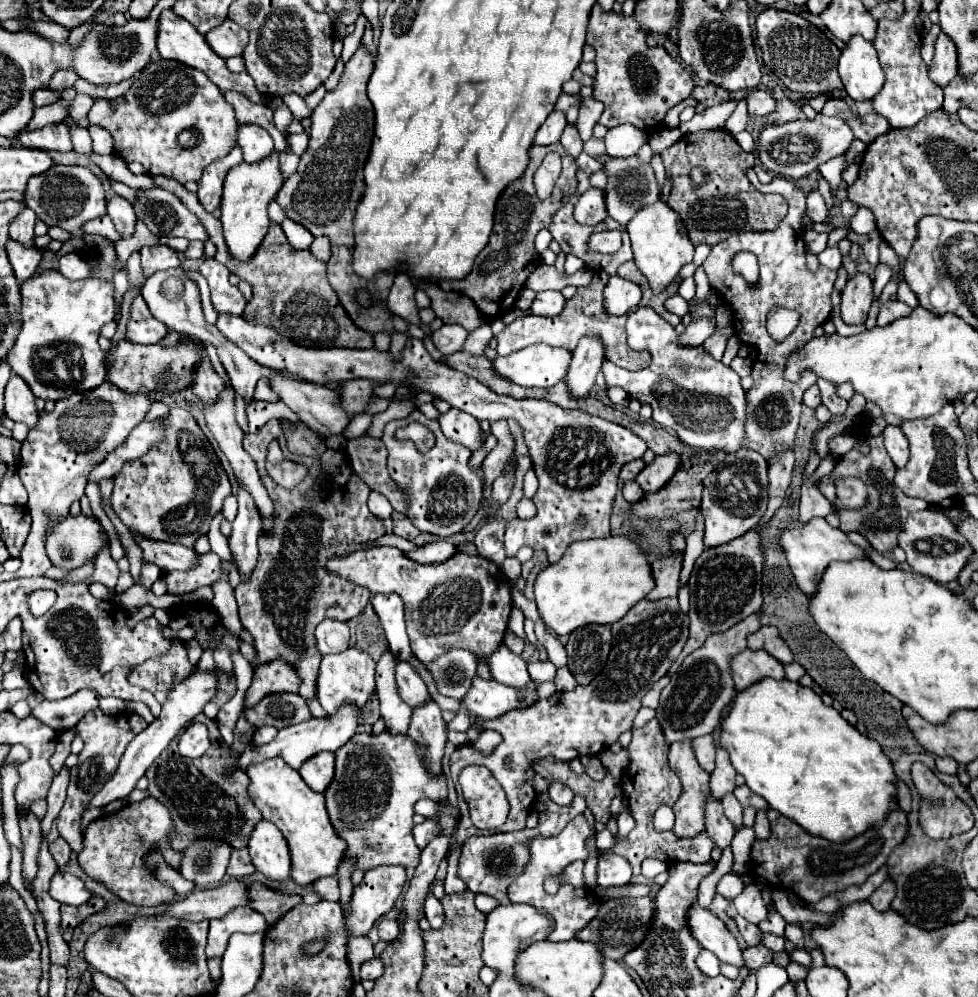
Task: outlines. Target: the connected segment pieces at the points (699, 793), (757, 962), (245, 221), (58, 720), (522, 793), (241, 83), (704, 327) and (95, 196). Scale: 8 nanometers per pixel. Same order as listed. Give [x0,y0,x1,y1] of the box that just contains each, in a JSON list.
[[669,740,709,838],[743,946,773,970],[221,152,283,262],[29,690,99,728],[445,598,689,894],[157,10,263,104],[679,318,715,346],[25,164,107,259]]

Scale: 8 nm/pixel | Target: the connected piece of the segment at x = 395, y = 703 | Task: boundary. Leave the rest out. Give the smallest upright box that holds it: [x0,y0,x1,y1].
[377,650,411,734]

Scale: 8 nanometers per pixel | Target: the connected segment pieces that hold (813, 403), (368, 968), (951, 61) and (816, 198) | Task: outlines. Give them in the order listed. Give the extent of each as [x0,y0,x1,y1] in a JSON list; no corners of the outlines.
[[803,384,821,408],[361,958,383,980],[929,32,957,88],[807,190,827,222]]

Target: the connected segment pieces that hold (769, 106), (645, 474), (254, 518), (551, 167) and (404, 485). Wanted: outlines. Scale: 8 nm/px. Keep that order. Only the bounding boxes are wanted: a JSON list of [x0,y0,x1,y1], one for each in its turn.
[[747,90,775,116],[635,452,679,492],[229,488,261,582],[533,152,561,200],[381,410,485,538]]

